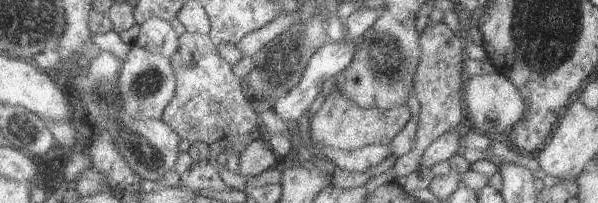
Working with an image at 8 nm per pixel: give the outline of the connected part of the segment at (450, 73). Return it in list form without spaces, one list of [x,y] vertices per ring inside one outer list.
[[[429,23],[420,34],[419,67],[415,69],[413,93],[420,105],[418,114],[418,129],[415,134],[415,143],[410,152],[396,160],[392,167],[396,181],[404,181],[406,177],[419,170],[418,159],[437,138],[446,133],[446,130],[456,129],[462,120],[462,42],[454,36],[446,24]]]

